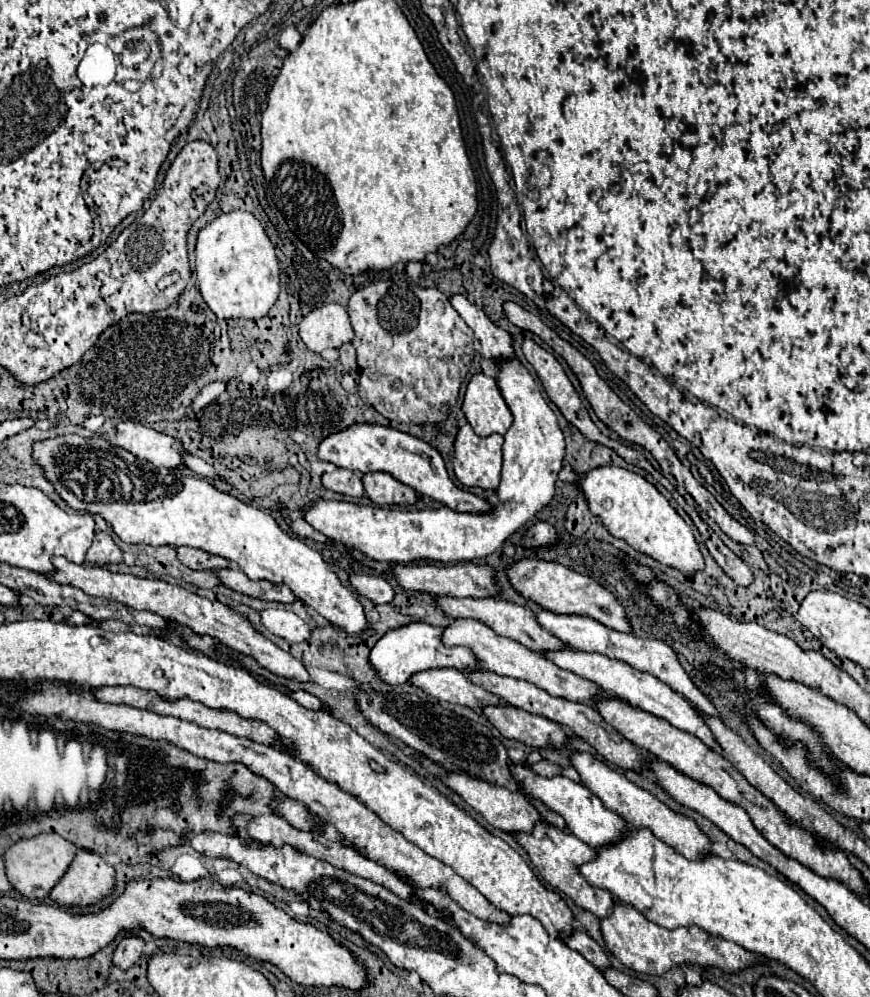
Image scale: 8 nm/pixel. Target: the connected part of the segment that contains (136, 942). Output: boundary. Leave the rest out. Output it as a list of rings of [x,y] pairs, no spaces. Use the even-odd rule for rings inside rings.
[[[123,937],[121,943],[117,945],[115,953],[113,953],[113,965],[127,971],[131,969],[143,955],[143,939],[139,937]]]

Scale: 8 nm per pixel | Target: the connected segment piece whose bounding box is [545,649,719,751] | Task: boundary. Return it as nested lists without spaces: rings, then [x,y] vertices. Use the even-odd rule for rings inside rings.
[[[565,649],[565,651],[551,651],[551,653],[545,653],[547,659],[551,659],[555,665],[559,665],[561,669],[567,669],[583,679],[589,679],[593,683],[597,683],[601,689],[605,689],[607,693],[627,701],[629,705],[635,705],[655,717],[661,717],[665,721],[669,721],[671,725],[675,725],[677,729],[683,729],[695,737],[699,737],[709,749],[719,749],[717,745],[717,739],[713,737],[711,729],[707,727],[707,723],[703,721],[703,717],[699,715],[697,707],[693,707],[691,701],[687,701],[683,695],[679,695],[677,691],[673,691],[669,685],[665,685],[663,681],[655,679],[653,675],[649,673],[643,673],[643,671],[637,671],[633,669],[631,665],[623,663],[623,661],[617,661],[617,659],[609,659],[601,653],[585,653],[585,651],[573,651],[573,649]]]

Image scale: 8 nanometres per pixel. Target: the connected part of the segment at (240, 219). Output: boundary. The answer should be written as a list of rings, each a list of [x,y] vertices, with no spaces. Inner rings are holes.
[[[247,211],[219,215],[197,235],[197,279],[201,295],[215,315],[259,319],[279,295],[279,261],[263,225]]]

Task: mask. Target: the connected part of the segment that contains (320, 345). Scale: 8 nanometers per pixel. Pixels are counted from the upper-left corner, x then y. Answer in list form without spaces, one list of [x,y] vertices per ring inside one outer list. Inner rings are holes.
[[[327,303],[305,315],[299,325],[299,335],[311,351],[321,353],[327,347],[339,349],[343,343],[349,343],[353,339],[353,329],[345,307]]]

